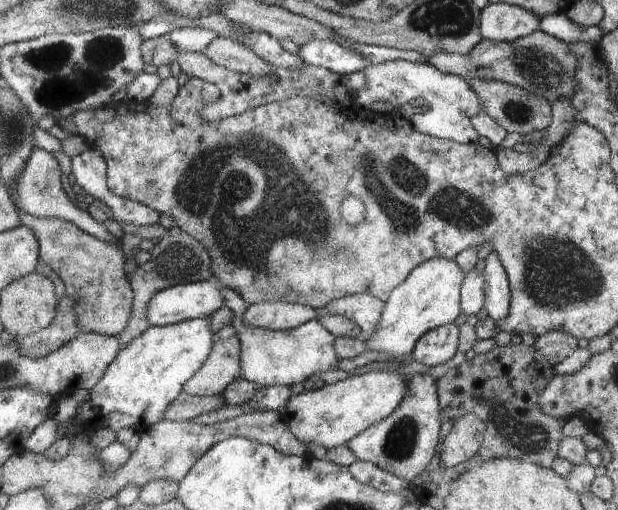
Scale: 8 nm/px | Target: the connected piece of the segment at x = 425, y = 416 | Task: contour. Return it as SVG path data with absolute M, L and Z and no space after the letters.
M417 370L410 372L407 377L410 392L404 404L392 416L362 432L346 446L350 446L359 459L372 462L400 478L413 482L429 469L435 459L439 459L443 416L438 392L439 380L432 374L423 374Z

